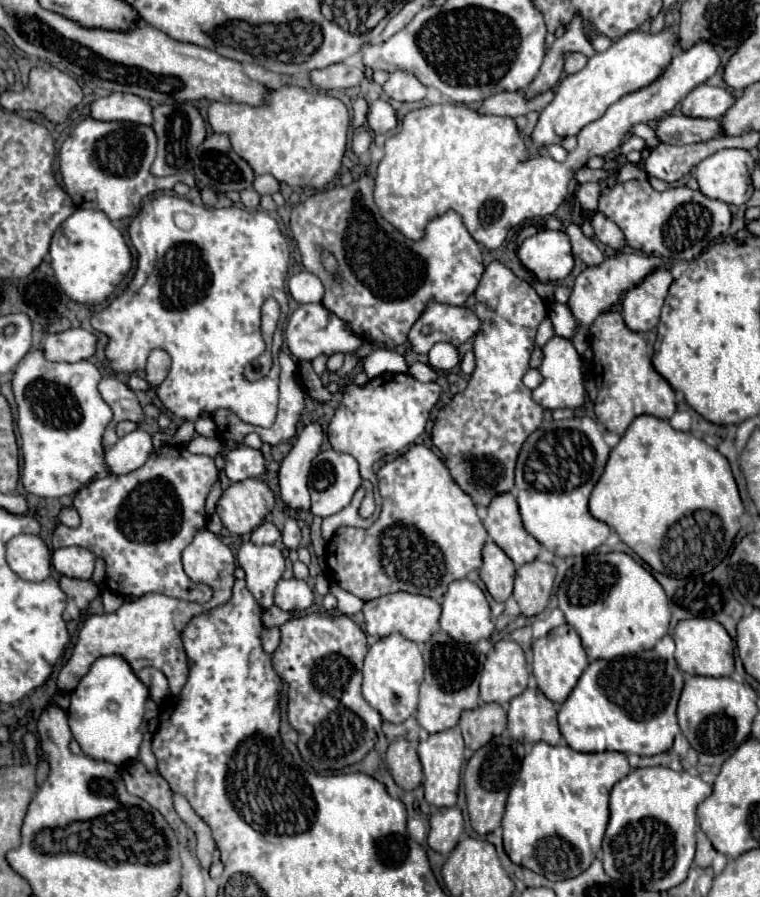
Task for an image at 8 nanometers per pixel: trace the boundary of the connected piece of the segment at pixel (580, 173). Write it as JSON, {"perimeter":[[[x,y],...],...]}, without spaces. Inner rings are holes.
{"perimeter":[[[583,166],[583,168],[579,168],[579,170],[577,170],[575,178],[577,178],[577,182],[597,182],[597,180],[605,178],[607,174],[609,174],[607,170],[591,170],[591,168]]]}

